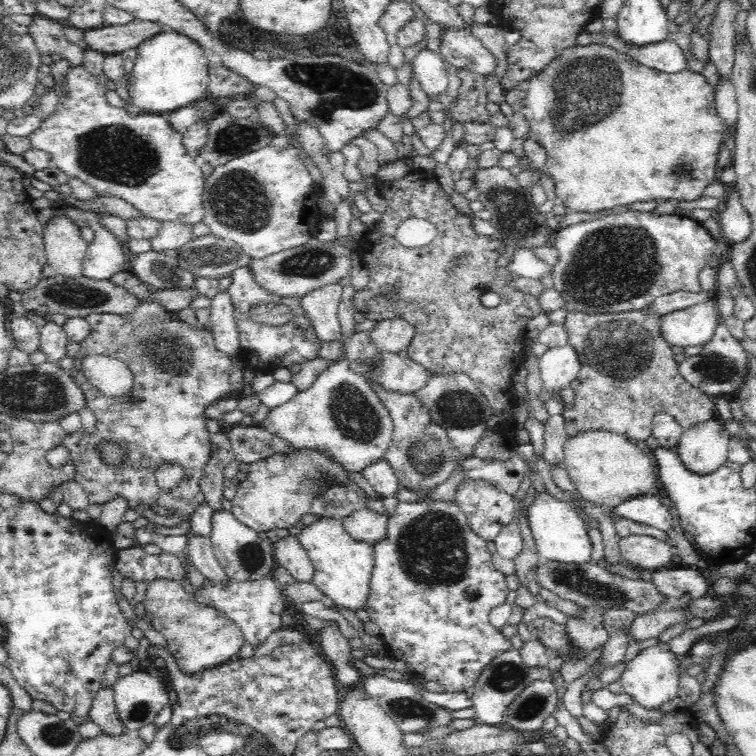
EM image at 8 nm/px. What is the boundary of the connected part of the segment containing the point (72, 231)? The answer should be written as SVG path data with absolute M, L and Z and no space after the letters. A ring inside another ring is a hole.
M54 207L54 218L45 224L43 241L47 264L56 274L80 278L89 245L81 236L80 227L64 217L64 209Z

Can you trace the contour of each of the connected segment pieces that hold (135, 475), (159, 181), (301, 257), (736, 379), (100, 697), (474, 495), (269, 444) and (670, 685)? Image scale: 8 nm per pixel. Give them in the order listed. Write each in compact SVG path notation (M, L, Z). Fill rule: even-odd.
M124 270L110 278L116 286L120 286L130 293L134 293L140 304L132 314L88 314L86 321L90 323L90 334L79 343L79 354L73 359L73 377L76 384L83 390L87 407L96 417L94 434L82 430L74 434L66 435L61 446L67 448L71 454L71 460L75 464L77 484L82 486L88 495L89 504L106 504L112 498L122 497L128 501L129 508L136 510L140 516L148 518L150 524L160 524L168 528L178 526L180 522L188 520L196 513L196 508L205 501L204 493L200 488L204 464L208 462L212 454L210 433L206 429L206 416L204 409L214 404L219 398L228 396L230 392L242 390L246 384L247 376L244 374L244 364L235 358L220 352L215 346L212 332L208 328L192 326L178 317L178 312L164 310L153 298L152 291L141 280ZM104 354L116 358L124 363L133 374L133 385L130 392L124 396L106 396L98 390L85 377L82 370L82 362L86 356ZM104 442L119 442L125 448L125 459L121 465L104 464L104 459L98 451L98 444ZM162 464L179 464L184 469L184 478L173 486L171 491L160 489L156 482L156 470ZM158 504L162 508L174 510L171 516L162 516L152 511L152 506Z
M71 65L66 74L67 94L60 99L55 112L42 120L41 128L27 138L36 150L48 153L51 163L68 177L87 182L98 197L116 197L128 202L145 218L176 225L194 225L203 222L203 194L205 178L199 161L188 157L183 135L171 127L165 116L131 115L125 108L110 106L105 98L106 88L84 69Z
M337 237L328 242L321 242L314 238L306 245L288 249L261 259L251 259L249 264L256 284L259 284L270 294L277 294L282 298L300 298L311 290L320 288L328 283L337 283L340 278L348 276L352 268L349 254L356 252Z
M722 320L715 329L711 341L703 346L702 352L698 356L686 357L684 362L680 362L678 370L686 382L701 388L706 394L714 397L726 396L726 394L734 394L746 382L749 356L742 343L732 336L725 321Z
M114 686L101 688L96 694L88 718L97 724L104 734L116 738L122 736L128 728L122 724L115 706Z
M467 479L455 493L454 502L466 513L470 528L487 542L494 541L503 526L516 520L520 507L514 502L514 495L501 490L484 480Z
M233 425L226 430L229 436L235 460L242 464L251 464L274 453L291 453L296 447L276 434L268 432L264 427Z
M661 642L651 648L641 650L632 660L627 662L618 682L629 695L646 710L657 710L679 694L679 658L668 644Z

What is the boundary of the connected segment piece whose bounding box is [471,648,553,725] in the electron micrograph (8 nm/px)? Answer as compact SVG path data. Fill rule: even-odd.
M510 648L496 655L480 673L478 680L474 686L475 692L472 694L471 707L476 712L476 723L484 723L489 725L500 725L502 717L506 714L506 708L512 704L518 694L529 686L536 679L552 680L552 671L547 666L542 668L530 668L524 664L521 652L517 649Z

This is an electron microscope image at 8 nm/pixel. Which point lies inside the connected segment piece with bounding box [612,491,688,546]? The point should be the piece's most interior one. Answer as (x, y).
(647, 509)

